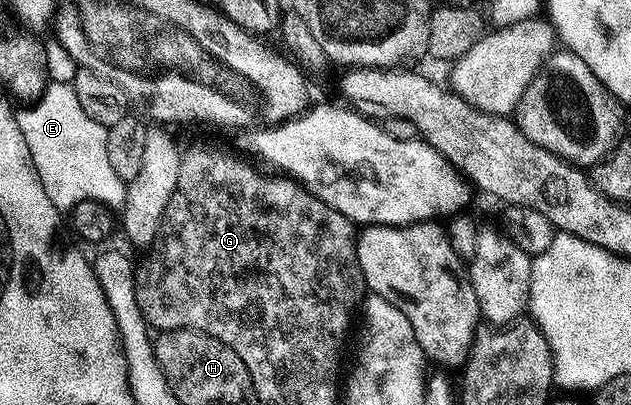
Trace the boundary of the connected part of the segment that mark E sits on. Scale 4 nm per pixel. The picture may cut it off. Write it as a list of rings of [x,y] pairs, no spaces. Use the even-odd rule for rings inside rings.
[[[48,82],[43,94],[17,118],[21,133],[25,133],[25,145],[33,157],[37,177],[49,193],[49,201],[60,209],[70,209],[75,204],[92,199],[108,209],[122,208],[127,184],[113,173],[107,152],[107,128],[102,127],[77,101],[77,93],[71,83]]]

